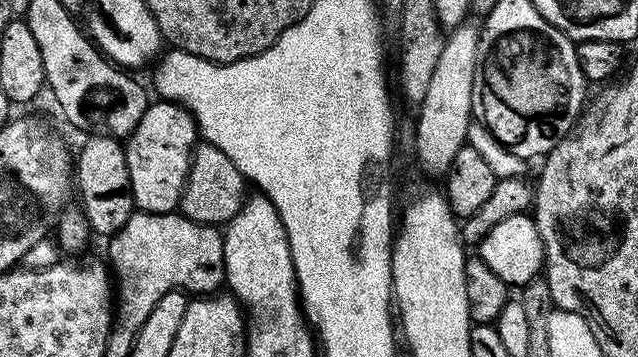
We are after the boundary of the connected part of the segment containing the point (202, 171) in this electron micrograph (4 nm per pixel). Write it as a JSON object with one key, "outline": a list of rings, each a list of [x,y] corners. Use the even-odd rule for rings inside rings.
{"outline":[[[199,143],[190,156],[190,170],[186,176],[186,186],[178,204],[182,216],[201,225],[225,227],[242,210],[248,200],[248,182],[241,171],[220,151],[220,147],[209,143]]]}

